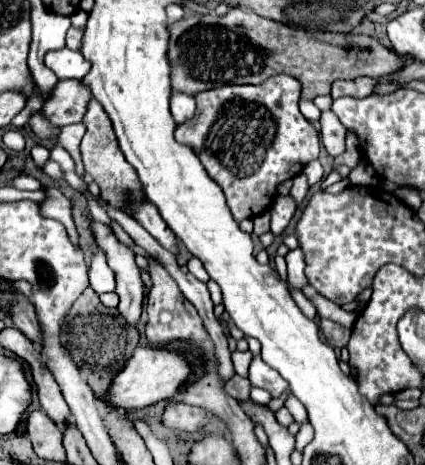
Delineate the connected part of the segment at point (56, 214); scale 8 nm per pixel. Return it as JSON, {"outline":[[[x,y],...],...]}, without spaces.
{"outline":[[[48,187],[48,189],[46,189],[46,195],[48,195],[46,201],[40,203],[42,215],[60,221],[60,223],[68,229],[70,241],[78,243],[78,233],[76,233],[76,227],[74,227],[74,221],[72,221],[72,201],[66,199],[66,197],[64,197],[58,189],[54,189],[54,187]]]}

